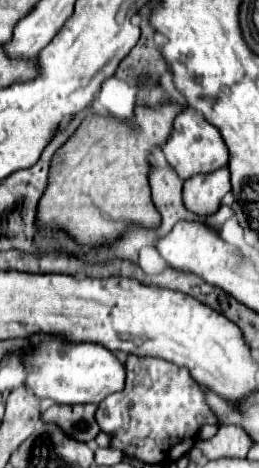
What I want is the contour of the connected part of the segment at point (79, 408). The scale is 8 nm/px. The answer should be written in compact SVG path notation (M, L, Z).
M52 405L48 411L42 413L40 421L56 423L72 439L90 443L100 433L94 413L96 413L96 405L74 405L74 407Z

